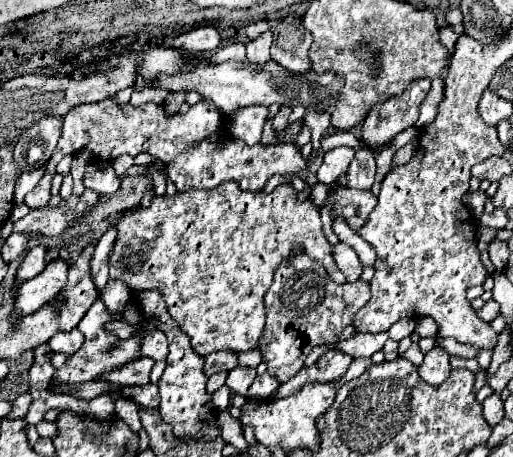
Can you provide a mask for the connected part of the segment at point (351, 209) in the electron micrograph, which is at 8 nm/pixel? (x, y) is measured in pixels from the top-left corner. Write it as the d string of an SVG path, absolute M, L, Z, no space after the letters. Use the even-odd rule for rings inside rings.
M330 186L330 196L326 198L324 204L328 202L332 204L332 212L330 212L332 220L344 218L352 230L360 230L368 222L368 214L376 206L376 198L372 192L352 190L342 186L336 186L334 190Z

